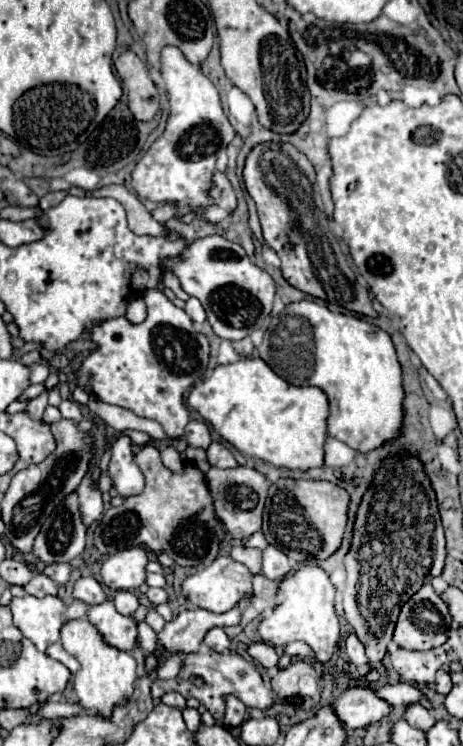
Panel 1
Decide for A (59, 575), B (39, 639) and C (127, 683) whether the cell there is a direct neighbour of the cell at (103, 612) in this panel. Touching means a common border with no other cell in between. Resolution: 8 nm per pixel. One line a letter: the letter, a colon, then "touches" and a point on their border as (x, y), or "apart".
A: apart
B: apart
C: touches (102, 636)

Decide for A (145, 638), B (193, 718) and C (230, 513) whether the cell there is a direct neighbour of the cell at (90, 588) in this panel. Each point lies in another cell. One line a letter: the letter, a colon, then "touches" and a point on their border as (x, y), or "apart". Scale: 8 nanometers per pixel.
A: apart
B: apart
C: apart

